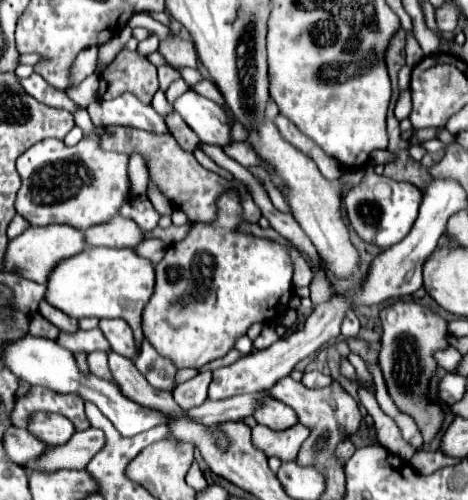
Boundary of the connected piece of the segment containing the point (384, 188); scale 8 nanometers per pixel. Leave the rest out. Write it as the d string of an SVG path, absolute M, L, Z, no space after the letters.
M368 165L360 185L356 185L344 197L344 205L346 205L346 213L348 213L352 231L364 243L374 243L380 249L386 249L386 247L392 247L398 241L402 241L408 235L408 231L412 229L412 225L418 217L420 189L412 183L398 183L390 177L376 175L374 165Z

